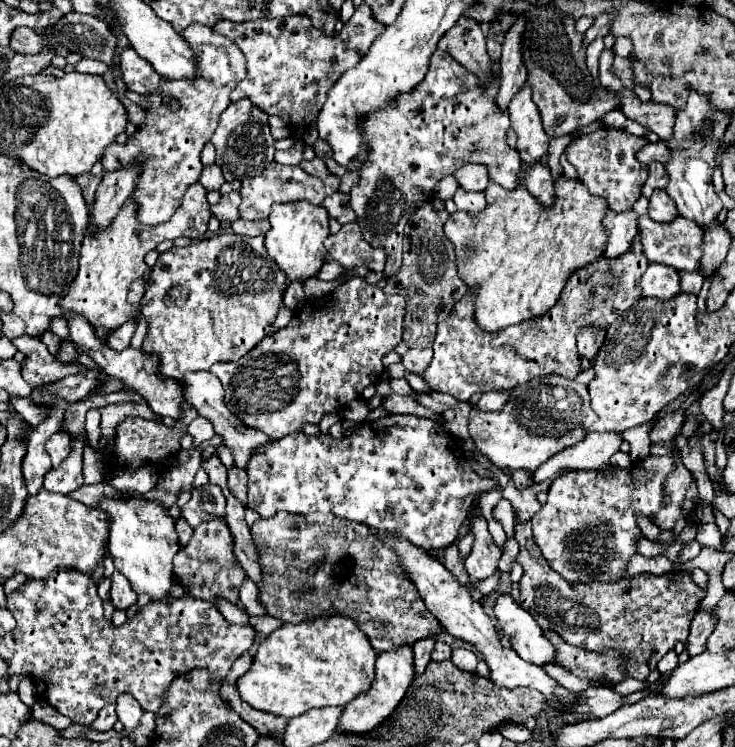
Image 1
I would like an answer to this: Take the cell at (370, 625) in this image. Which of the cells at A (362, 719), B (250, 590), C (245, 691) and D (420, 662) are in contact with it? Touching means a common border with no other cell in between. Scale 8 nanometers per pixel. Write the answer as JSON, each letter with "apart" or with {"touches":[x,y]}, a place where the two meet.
{"A":{"touches":[395,648]},"B":{"touches":[259,600]},"C":{"touches":[339,615]},"D":{"touches":[423,639]}}

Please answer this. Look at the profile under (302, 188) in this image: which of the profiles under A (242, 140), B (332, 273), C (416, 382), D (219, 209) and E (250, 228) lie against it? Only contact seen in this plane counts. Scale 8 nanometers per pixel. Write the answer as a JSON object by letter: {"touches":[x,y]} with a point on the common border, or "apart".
{"A":{"touches":[259,174]},"B":"apart","C":"apart","D":{"touches":[239,204]},"E":{"touches":[253,220]}}

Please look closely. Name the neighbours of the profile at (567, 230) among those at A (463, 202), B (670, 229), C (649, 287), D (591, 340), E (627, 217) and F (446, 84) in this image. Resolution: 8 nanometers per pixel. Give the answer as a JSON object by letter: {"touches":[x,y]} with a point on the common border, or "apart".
{"A":{"touches":[480,211]},"B":"apart","C":"apart","D":"apart","E":{"touches":[606,232]},"F":{"touches":[505,188]}}

